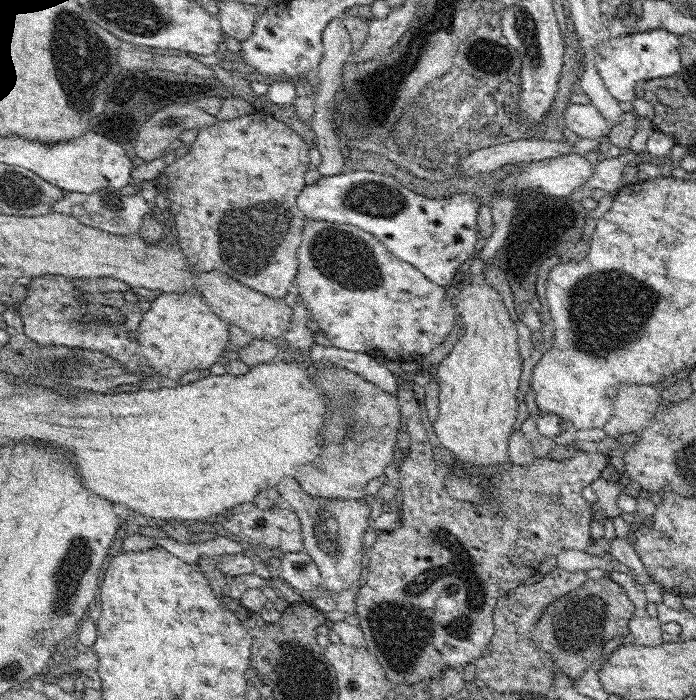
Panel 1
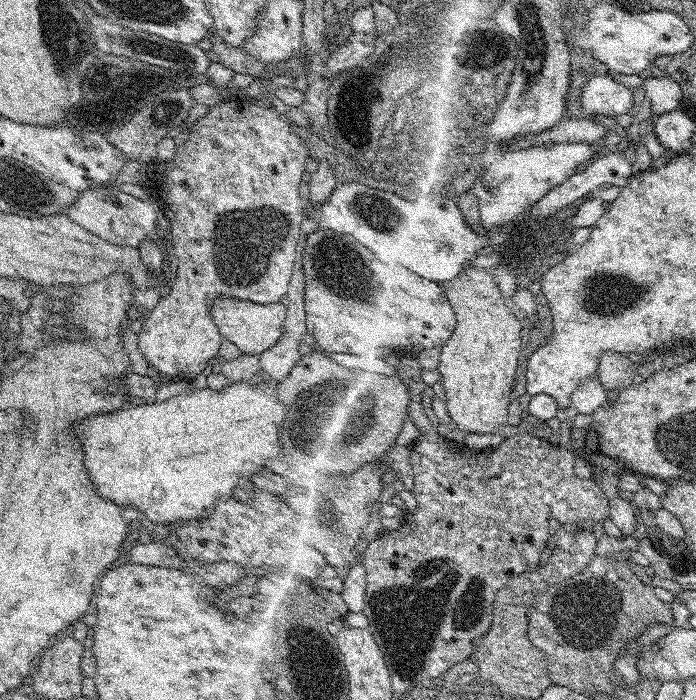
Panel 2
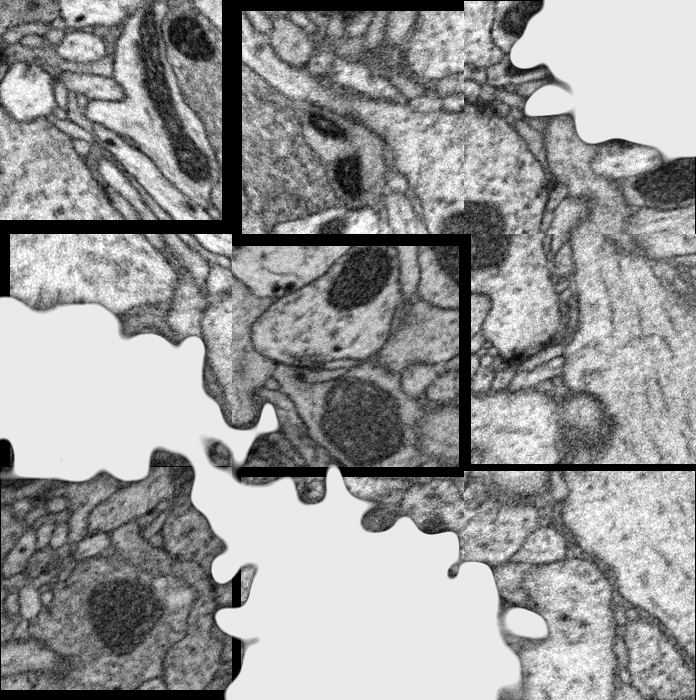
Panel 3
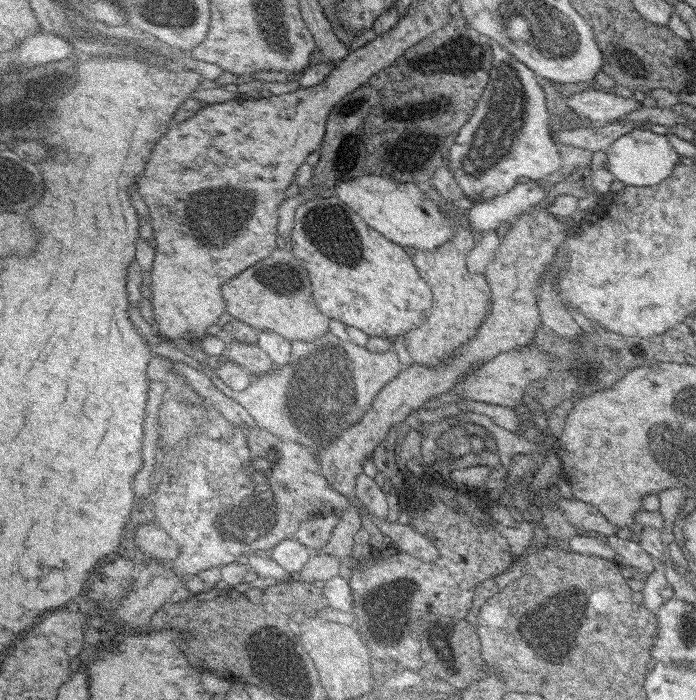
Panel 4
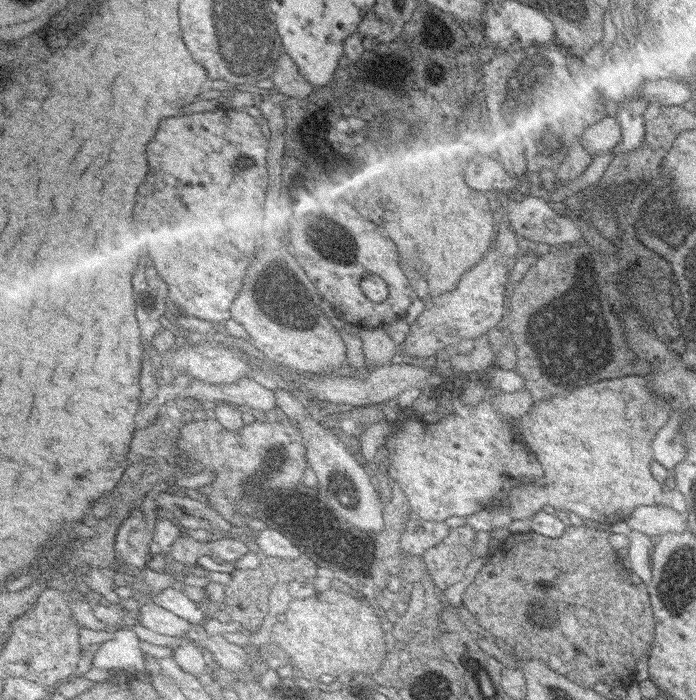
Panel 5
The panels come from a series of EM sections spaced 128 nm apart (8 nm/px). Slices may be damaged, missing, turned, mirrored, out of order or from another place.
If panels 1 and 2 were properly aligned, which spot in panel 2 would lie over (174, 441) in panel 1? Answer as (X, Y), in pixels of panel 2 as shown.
(165, 452)

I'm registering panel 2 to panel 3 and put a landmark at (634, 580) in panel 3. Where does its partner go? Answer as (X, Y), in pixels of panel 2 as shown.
(73, 586)

